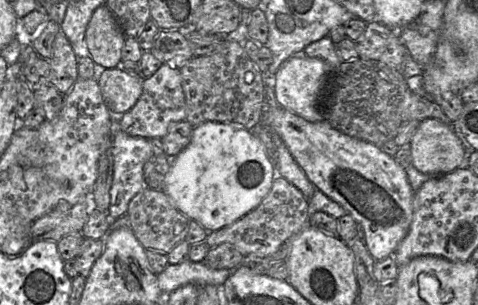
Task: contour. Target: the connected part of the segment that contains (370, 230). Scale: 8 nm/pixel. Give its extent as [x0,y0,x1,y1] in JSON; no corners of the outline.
[261,99,414,259]

